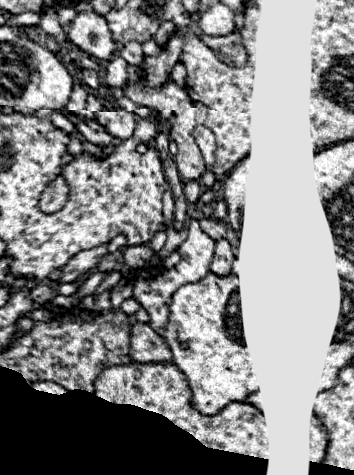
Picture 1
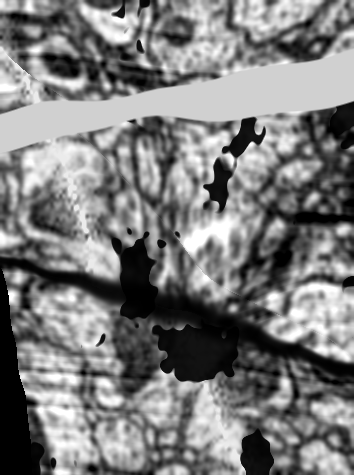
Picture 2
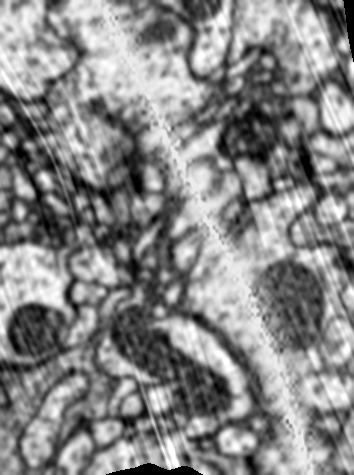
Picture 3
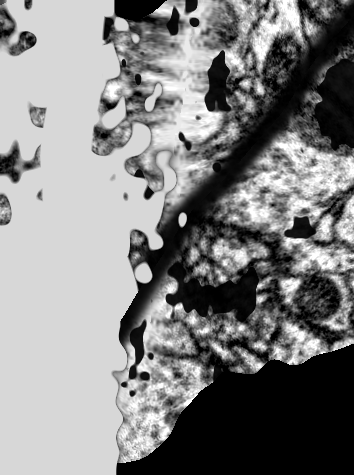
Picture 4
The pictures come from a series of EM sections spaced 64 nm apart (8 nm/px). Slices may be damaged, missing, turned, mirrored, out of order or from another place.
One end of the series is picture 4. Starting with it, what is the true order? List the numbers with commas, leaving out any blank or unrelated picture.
4, 2, 1, 3

